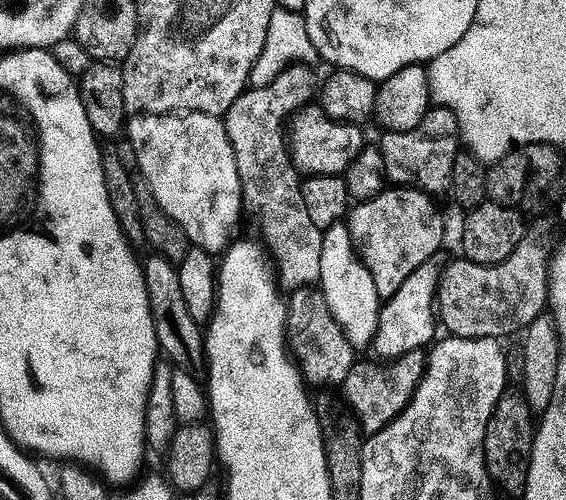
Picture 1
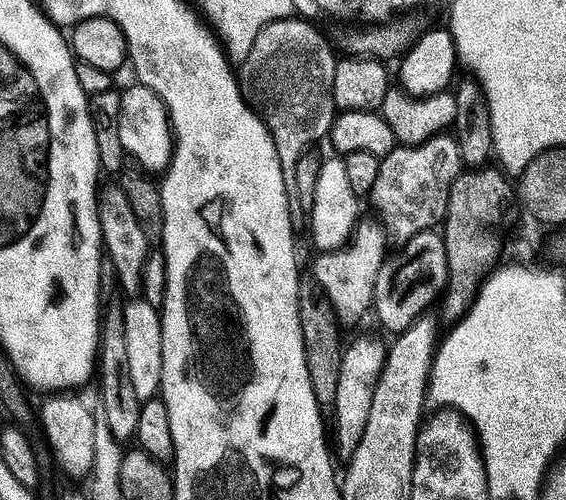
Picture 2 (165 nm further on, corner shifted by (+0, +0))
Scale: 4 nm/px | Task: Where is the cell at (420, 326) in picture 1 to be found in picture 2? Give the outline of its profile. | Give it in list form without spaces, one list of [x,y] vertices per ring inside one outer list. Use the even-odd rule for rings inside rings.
[[[364,336],[352,344],[348,344],[342,360],[342,373],[338,382],[338,398],[332,409],[336,415],[336,440],[334,436],[334,450],[341,461],[352,459],[361,444],[362,434],[365,433],[366,423],[369,422],[370,406],[376,393],[377,383],[384,372],[387,360],[387,345],[382,341]]]

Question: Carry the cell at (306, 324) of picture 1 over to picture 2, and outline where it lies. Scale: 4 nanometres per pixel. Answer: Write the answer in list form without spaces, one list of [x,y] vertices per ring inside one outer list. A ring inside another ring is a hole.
[[[361,219],[348,247],[339,252],[317,255],[317,260],[312,264],[315,287],[324,293],[324,297],[332,304],[333,311],[345,325],[356,324],[367,312],[369,315],[373,311],[378,274],[389,255],[386,248],[388,236],[384,226],[375,219],[372,220]]]

